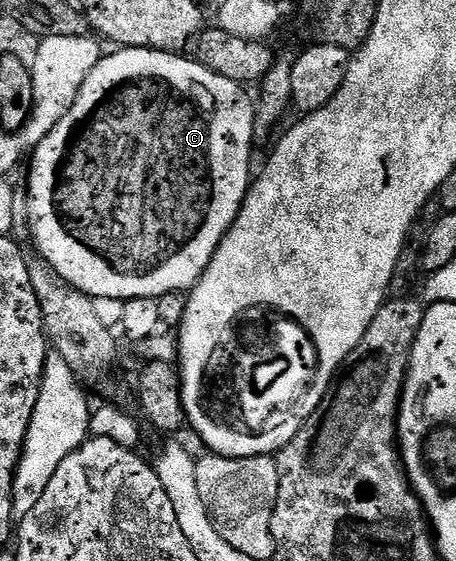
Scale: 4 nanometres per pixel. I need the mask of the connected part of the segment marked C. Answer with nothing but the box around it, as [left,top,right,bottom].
[27,47,255,300]

